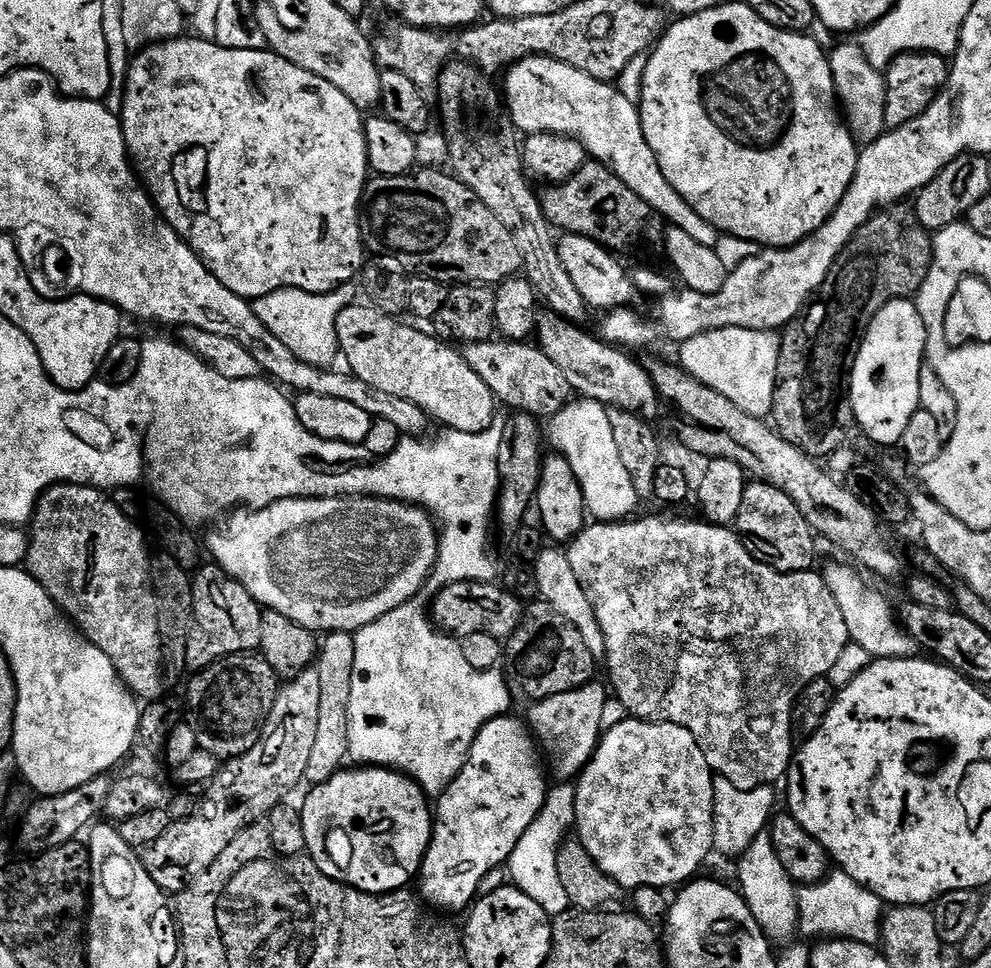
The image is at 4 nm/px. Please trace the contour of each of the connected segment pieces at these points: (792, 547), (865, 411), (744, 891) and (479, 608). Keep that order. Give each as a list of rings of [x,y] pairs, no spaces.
[[[745,483],[742,507],[738,509],[734,531],[749,554],[758,562],[779,572],[813,571],[817,537],[810,522],[806,522],[802,510],[798,510],[794,498],[790,498],[790,494],[778,490],[773,484]]]
[[[911,299],[888,301],[870,322],[854,362],[850,398],[855,423],[874,443],[899,445],[910,418],[921,408],[918,382],[927,350],[926,326]]]
[[[765,830],[758,834],[737,859],[736,864],[738,864],[739,891],[750,906],[750,912],[754,914],[764,935],[778,946],[791,943],[792,936],[797,935],[799,931],[800,908],[797,906],[799,893],[795,881],[786,873],[786,868],[774,851],[771,831]]]
[[[471,580],[470,582],[454,582],[441,592],[435,593],[430,600],[432,623],[441,632],[447,632],[453,638],[463,638],[470,634],[485,632],[502,642],[518,630],[520,621],[524,619],[525,605],[514,594],[510,594],[496,582]]]

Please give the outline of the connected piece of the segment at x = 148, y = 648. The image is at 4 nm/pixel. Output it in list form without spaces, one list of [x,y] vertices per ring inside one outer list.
[[[54,484],[42,493],[36,509],[32,511],[28,553],[23,567],[28,575],[34,577],[44,587],[46,594],[50,594],[56,607],[72,621],[83,636],[94,646],[98,646],[102,650],[102,654],[106,654],[106,658],[110,658],[114,670],[133,696],[144,702],[160,702],[167,697],[164,695],[179,682],[180,675],[184,672],[184,644],[186,648],[186,641],[190,636],[190,621],[193,619],[192,585],[189,573],[181,568],[179,562],[171,554],[165,552],[163,547],[156,545],[155,548],[148,541],[147,534],[138,525],[136,520],[126,518],[126,514],[122,514],[122,510],[118,510],[118,506],[114,506],[111,495],[107,491],[93,488],[87,484]]]

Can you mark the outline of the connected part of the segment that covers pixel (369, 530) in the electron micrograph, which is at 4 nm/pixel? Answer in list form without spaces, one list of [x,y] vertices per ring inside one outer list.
[[[326,496],[323,498],[297,498],[294,500],[279,500],[265,508],[255,510],[236,510],[227,517],[228,528],[216,532],[206,540],[206,548],[212,551],[211,559],[224,569],[227,576],[232,576],[256,600],[269,612],[286,614],[290,622],[298,622],[306,630],[320,633],[350,632],[355,633],[359,628],[370,626],[378,618],[390,614],[398,606],[402,606],[408,600],[413,600],[421,595],[422,589],[427,585],[428,575],[436,565],[438,550],[440,549],[440,532],[438,524],[423,508],[406,504],[403,500],[383,500],[377,496]]]

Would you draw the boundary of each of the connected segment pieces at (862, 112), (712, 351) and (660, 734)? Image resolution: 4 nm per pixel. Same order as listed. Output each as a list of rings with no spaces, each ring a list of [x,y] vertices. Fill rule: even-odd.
[[[859,43],[840,44],[831,49],[828,61],[836,87],[836,98],[842,115],[857,145],[872,144],[886,129],[886,90],[888,85],[881,69],[870,66]]]
[[[719,328],[685,340],[679,348],[678,363],[695,380],[718,390],[722,398],[730,398],[746,414],[764,418],[771,413],[780,357],[780,336],[776,332]]]
[[[623,720],[601,735],[592,761],[575,781],[575,835],[621,889],[683,886],[714,852],[713,779],[706,754],[690,730],[677,724]]]

